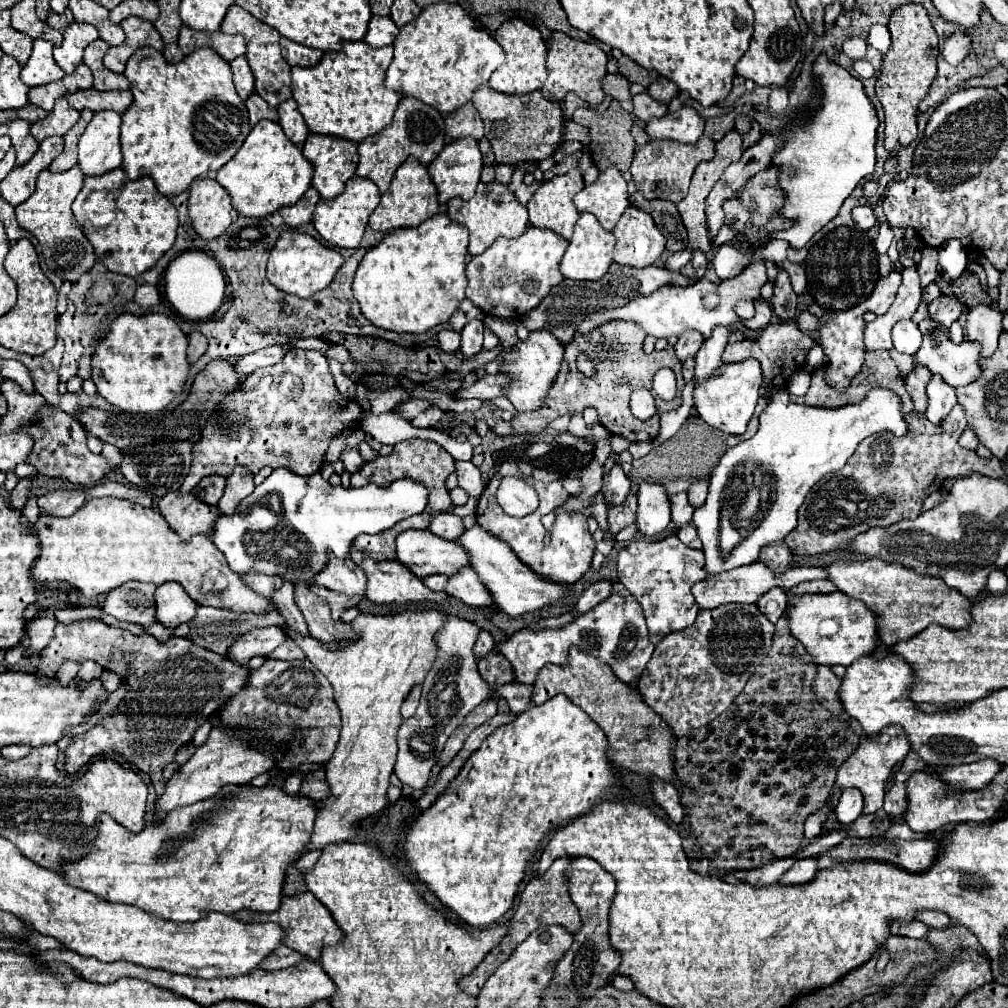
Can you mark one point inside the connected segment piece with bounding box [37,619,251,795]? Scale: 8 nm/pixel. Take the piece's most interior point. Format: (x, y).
(172, 686)

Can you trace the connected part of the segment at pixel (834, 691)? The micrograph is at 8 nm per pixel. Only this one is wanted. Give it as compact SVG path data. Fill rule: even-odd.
M819 665L819 673L813 689L821 705L831 713L843 713L843 703L839 701L839 685L841 685L841 679L831 671L831 667Z

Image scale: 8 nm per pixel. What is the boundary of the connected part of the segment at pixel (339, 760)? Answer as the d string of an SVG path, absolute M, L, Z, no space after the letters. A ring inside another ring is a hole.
M437 609L429 611L405 611L397 615L359 615L351 629L355 629L357 639L355 641L339 641L337 649L327 649L327 645L319 645L315 637L301 637L289 627L287 633L291 639L297 641L297 645L305 651L307 659L329 679L335 701L341 711L341 737L337 751L327 763L327 783L331 787L331 797L327 799L325 807L319 811L315 819L315 831L311 837L311 845L307 849L323 849L329 843L341 843L349 841L355 835L355 823L367 815L373 815L381 811L387 805L387 787L389 777L393 773L393 765L397 761L397 731L403 723L401 719L401 705L411 693L415 685L421 685L427 677L427 671L431 669L435 657L437 657L437 645L435 645L435 633L443 627L445 615Z

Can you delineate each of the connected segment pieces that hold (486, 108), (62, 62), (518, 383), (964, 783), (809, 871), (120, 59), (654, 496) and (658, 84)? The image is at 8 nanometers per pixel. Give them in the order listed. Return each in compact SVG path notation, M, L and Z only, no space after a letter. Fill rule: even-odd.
M483 85L473 95L473 105L479 109L485 123L485 137L489 139L497 163L515 167L523 161L539 163L541 159L553 157L557 147L563 143L565 113L563 101L555 103L543 97L541 91L529 95L503 95L489 85Z
M71 23L63 33L63 45L53 49L53 57L57 65L65 73L73 73L75 67L83 61L83 49L99 39L97 29L87 23Z
M531 331L527 341L519 341L517 349L505 355L505 365L501 367L503 373L511 375L513 383L505 389L505 397L513 403L517 411L531 411L537 409L545 397L545 393L551 389L559 369L563 363L563 343L547 333L547 331Z
M975 761L971 765L959 765L953 769L929 769L931 773L943 773L943 779L953 785L953 789L983 789L1003 765L997 761Z
M803 859L803 861L797 861L791 867L791 873L785 873L779 883L783 883L783 885L803 885L803 883L811 881L815 877L815 873L817 873L815 859Z
M119 45L119 47L109 47L107 55L105 55L105 67L115 71L115 73L123 73L125 71L125 63L131 57L133 49L127 45Z
M641 483L639 485L639 509L637 509L637 525L643 535L663 533L671 523L669 499L665 489L657 483Z
M659 77L659 79L649 87L649 95L651 95L655 101L659 101L659 103L669 105L671 99L679 95L679 89L677 89L677 85L671 83L669 79Z

